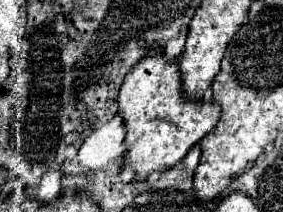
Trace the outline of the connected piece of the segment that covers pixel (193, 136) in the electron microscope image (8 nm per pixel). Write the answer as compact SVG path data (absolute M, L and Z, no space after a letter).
M148 52L122 82L118 114L126 126L126 152L122 166L132 166L136 178L146 178L152 172L162 172L178 164L188 150L216 126L220 108L216 104L190 102L182 98L178 62L164 60L160 52Z

